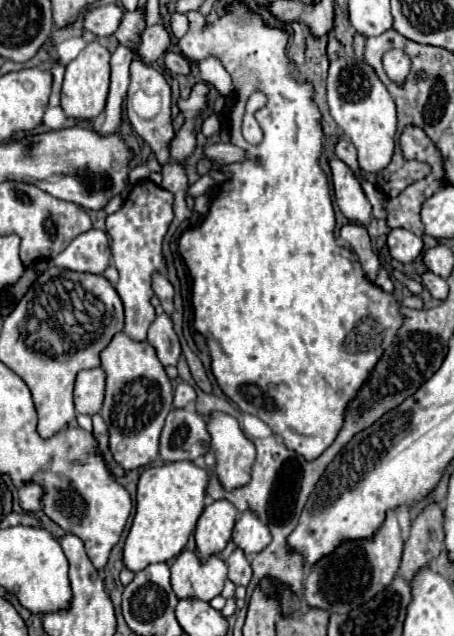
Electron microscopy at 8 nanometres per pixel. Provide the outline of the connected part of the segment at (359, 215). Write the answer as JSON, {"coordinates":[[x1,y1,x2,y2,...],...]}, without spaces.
{"coordinates":[[332,157,328,161,332,169,332,183,334,183,334,195,340,211,348,217,352,223,368,225,372,217,372,205,368,205,368,199,364,197,364,189,356,173,338,157]]}

